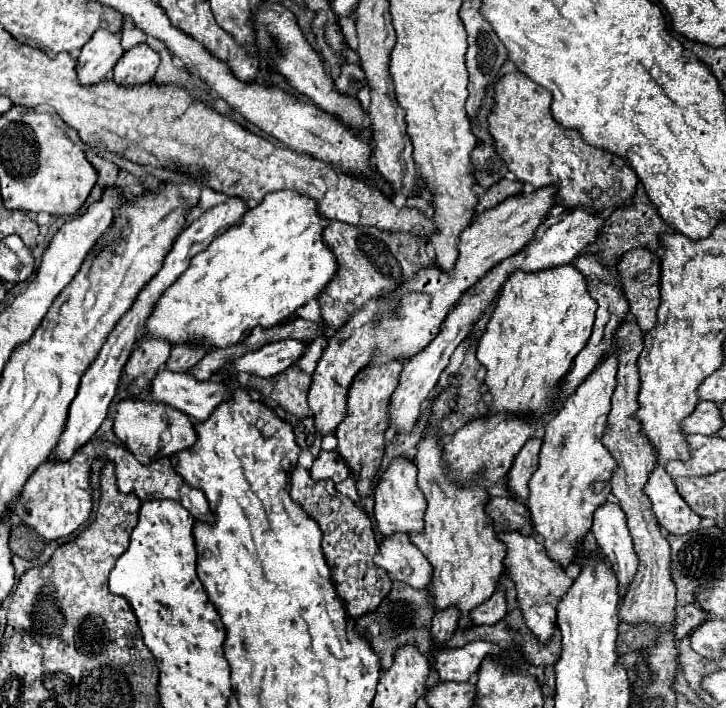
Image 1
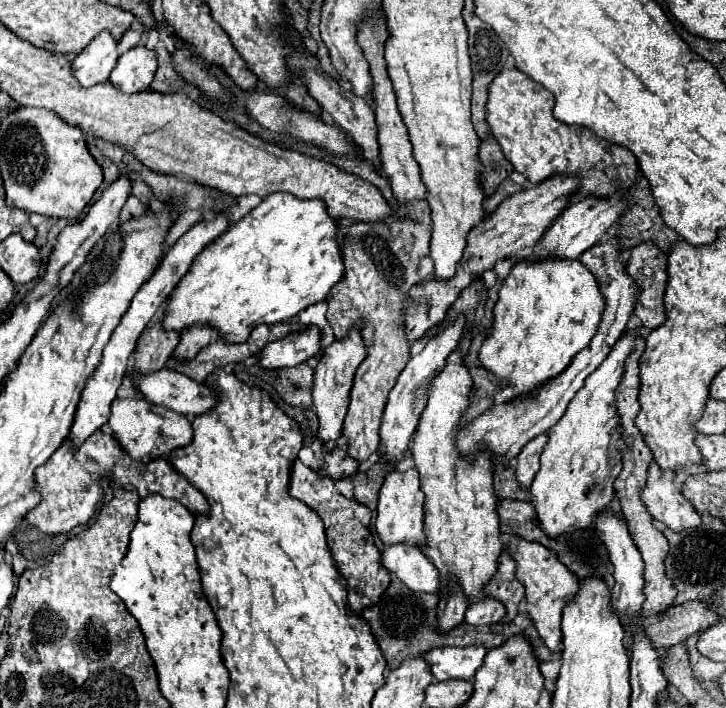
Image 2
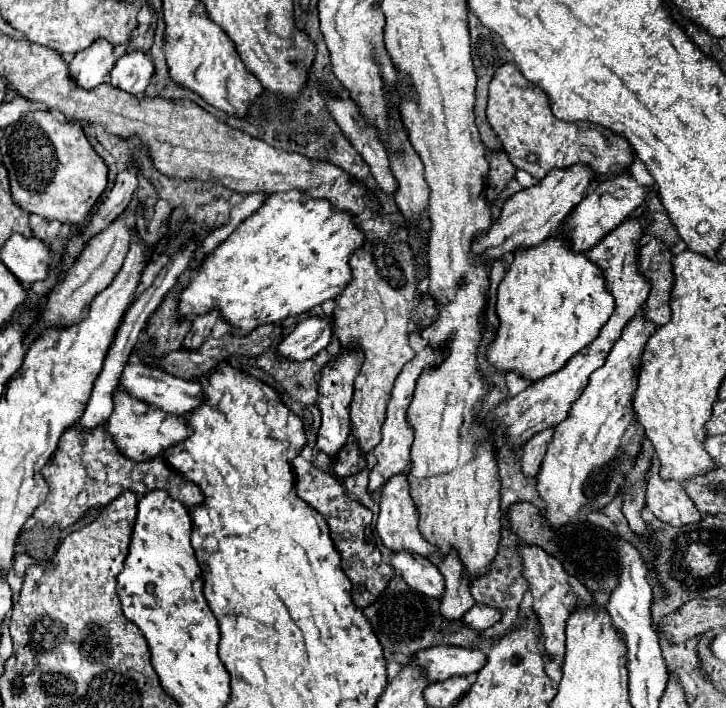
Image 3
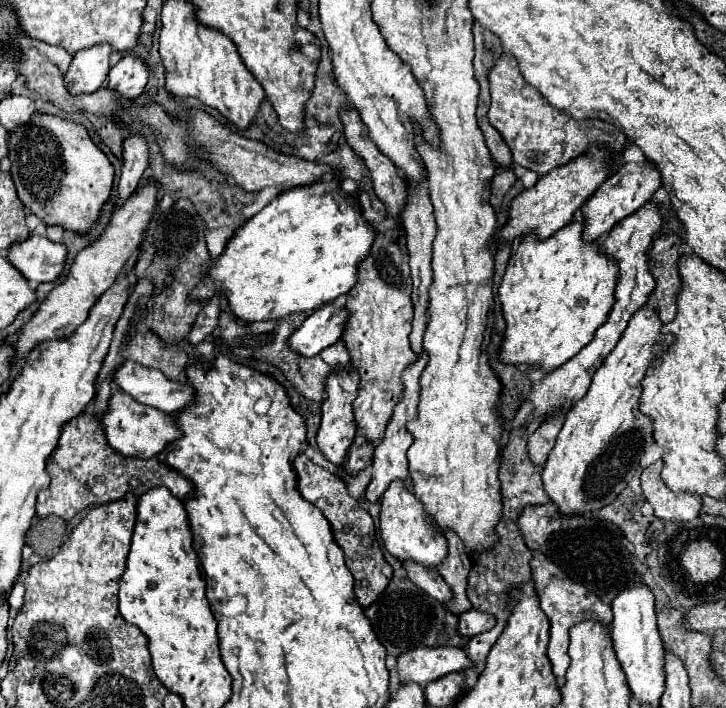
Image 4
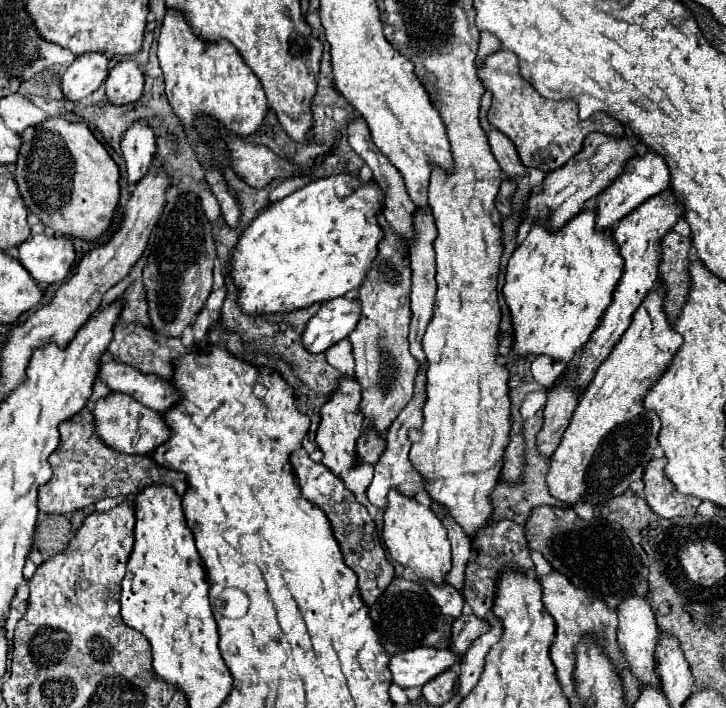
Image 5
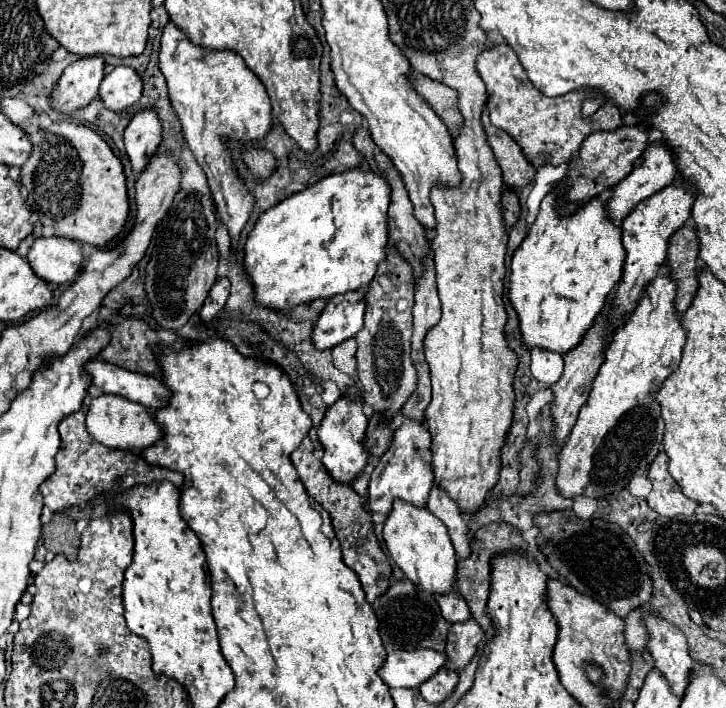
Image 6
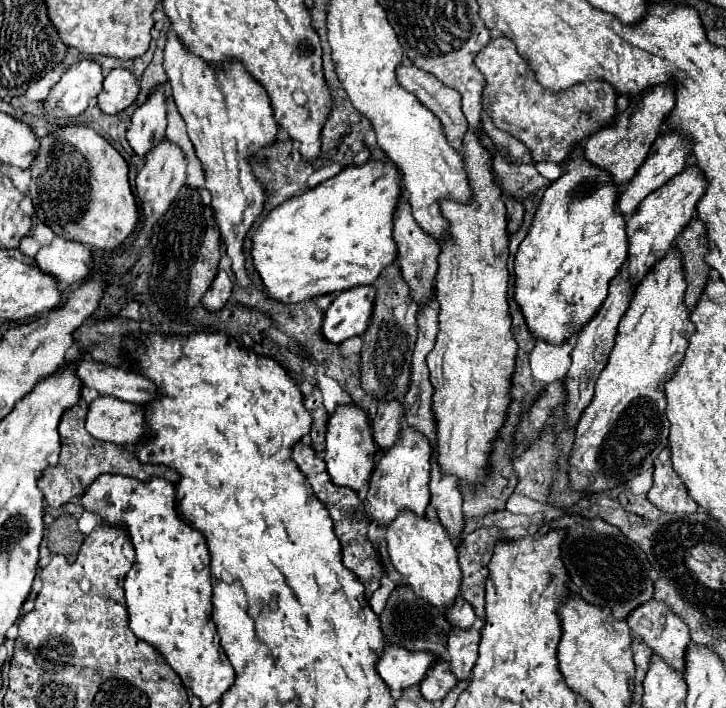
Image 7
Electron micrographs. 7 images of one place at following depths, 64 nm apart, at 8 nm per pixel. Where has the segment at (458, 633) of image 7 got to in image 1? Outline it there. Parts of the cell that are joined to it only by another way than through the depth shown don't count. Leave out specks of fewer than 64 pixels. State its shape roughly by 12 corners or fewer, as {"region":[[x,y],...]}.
{"region":[[498,590],[470,612],[472,624],[496,624],[506,616]]}

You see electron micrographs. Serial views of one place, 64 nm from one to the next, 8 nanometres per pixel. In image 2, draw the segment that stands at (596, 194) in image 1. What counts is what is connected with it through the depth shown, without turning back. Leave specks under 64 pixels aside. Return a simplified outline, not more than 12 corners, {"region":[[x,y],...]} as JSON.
{"region":[[520,70],[488,88],[486,122],[516,172],[580,174],[578,194],[634,184],[636,156],[552,116]]}

